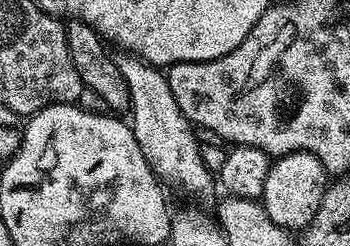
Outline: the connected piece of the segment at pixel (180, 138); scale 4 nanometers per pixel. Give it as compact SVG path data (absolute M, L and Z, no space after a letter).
M124 50L114 55L113 61L127 84L133 137L135 142L139 142L139 150L149 169L162 181L179 180L193 192L203 191L211 180L211 173L207 166L203 166L203 158L199 158L201 146L197 142L194 125L189 123L183 110L179 110L179 102L175 102L175 94L171 94L168 75L160 67Z

